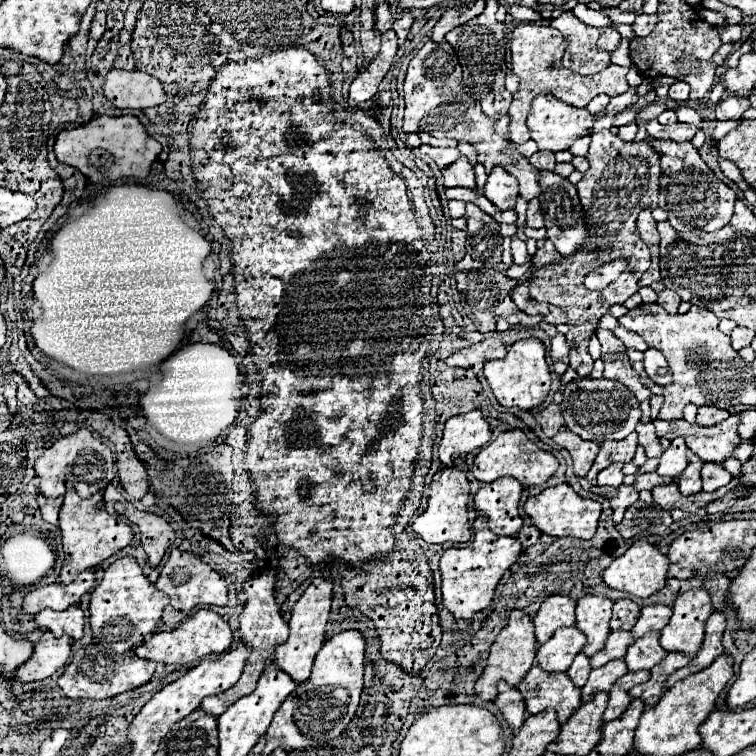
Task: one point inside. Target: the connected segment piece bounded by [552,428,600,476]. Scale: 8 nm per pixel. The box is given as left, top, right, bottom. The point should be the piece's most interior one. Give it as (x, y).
(583, 453)

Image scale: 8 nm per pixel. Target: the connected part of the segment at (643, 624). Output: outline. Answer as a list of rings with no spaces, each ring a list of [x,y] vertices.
[[[652,604],[642,608],[642,616],[638,618],[636,626],[632,628],[634,638],[642,638],[648,632],[660,632],[672,616],[672,608],[666,604]]]

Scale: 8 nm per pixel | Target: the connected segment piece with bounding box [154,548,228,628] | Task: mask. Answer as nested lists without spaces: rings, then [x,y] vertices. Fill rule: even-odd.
[[[174,548],[170,552],[170,558],[166,560],[166,564],[160,572],[160,578],[154,586],[158,590],[164,590],[170,596],[170,604],[166,606],[166,610],[162,614],[162,622],[170,628],[184,622],[196,606],[202,606],[202,604],[226,606],[226,602],[228,602],[226,580],[218,572],[214,572],[208,564],[204,564],[198,556],[194,556],[192,552],[180,552],[178,548]]]

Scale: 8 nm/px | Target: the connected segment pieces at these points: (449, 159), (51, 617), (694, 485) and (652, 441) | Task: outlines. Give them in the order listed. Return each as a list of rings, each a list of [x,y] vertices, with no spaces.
[[[430,148],[428,156],[436,162],[438,168],[446,168],[448,164],[452,164],[454,160],[460,158],[458,148]]]
[[[70,606],[68,610],[56,612],[56,610],[42,610],[34,616],[36,624],[40,628],[50,630],[56,638],[62,634],[68,634],[72,640],[82,638],[82,628],[84,628],[84,612],[80,606]]]
[[[690,456],[690,464],[682,472],[682,476],[680,476],[680,494],[682,496],[698,494],[702,490],[702,484],[700,484],[700,468],[702,468],[702,460],[698,456]]]
[[[652,421],[647,424],[638,423],[635,432],[638,435],[638,444],[644,447],[647,457],[660,457],[662,455],[663,449],[655,434]]]

